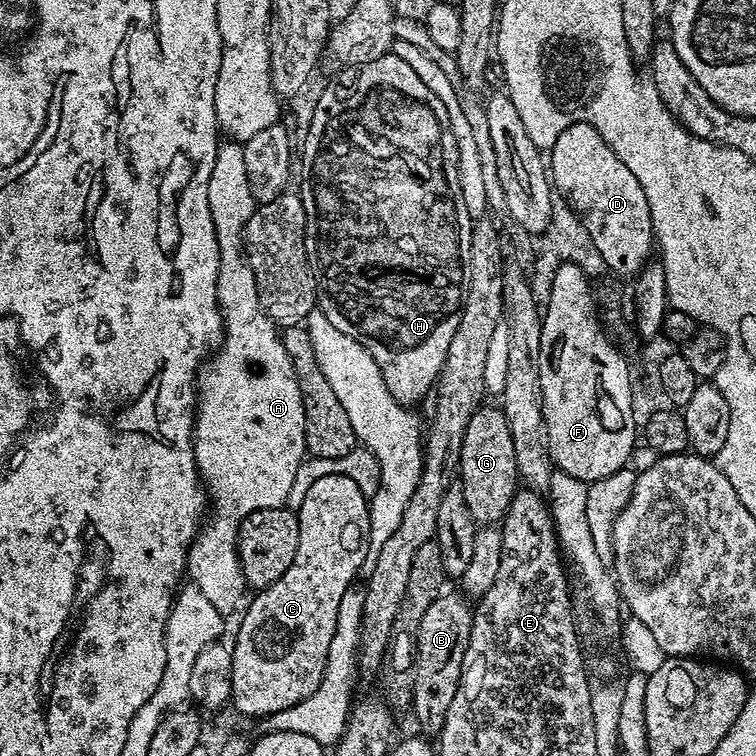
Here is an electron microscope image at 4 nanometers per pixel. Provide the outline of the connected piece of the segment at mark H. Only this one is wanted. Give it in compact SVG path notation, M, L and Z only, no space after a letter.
M391 54L361 63L359 68L360 72L340 70L340 73L321 90L320 97L316 100L316 109L312 112L312 121L306 124L304 147L298 156L298 172L300 168L298 193L306 210L306 254L309 266L316 275L318 306L324 311L326 318L330 318L331 324L338 326L342 334L350 334L350 338L362 342L362 346L370 350L370 358L374 358L374 362L378 362L378 370L382 370L386 390L394 394L399 404L416 406L412 404L418 403L427 392L429 395L433 391L436 381L440 378L442 366L446 362L446 354L450 350L454 330L458 330L459 315L464 303L466 265L470 258L474 217L466 210L466 202L462 202L456 165L458 150L454 142L450 118L446 115L446 106L442 106L438 94L434 94L430 86L425 86L422 78L418 78L418 74L405 70L402 58Z

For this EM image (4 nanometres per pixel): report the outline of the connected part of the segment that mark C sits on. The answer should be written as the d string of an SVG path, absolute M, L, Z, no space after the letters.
M342 474L317 475L304 492L302 506L298 509L300 525L298 526L298 551L294 554L294 562L290 562L290 570L282 574L269 588L261 588L255 593L256 596L247 601L243 609L244 617L240 620L240 629L236 632L236 641L230 644L233 658L233 680L232 695L230 699L231 707L236 707L244 716L261 716L267 718L278 714L278 710L290 710L290 706L298 706L302 698L310 698L314 690L318 690L318 682L322 682L322 674L326 670L326 654L330 654L330 641L334 638L334 622L338 622L338 605L342 602L342 594L346 594L348 588L353 587L355 576L361 575L360 567L362 562L366 562L368 557L368 543L370 542L370 510L368 505L369 497L358 490L358 485L354 483L354 478L346 478Z

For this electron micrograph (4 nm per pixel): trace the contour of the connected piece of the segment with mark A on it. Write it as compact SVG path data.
M229 139L217 143L214 170L210 170L210 186L206 186L206 198L210 198L210 218L214 218L214 234L220 247L218 302L220 314L224 318L224 330L218 347L198 373L198 399L196 423L192 425L192 449L211 508L206 523L188 547L186 576L190 583L202 590L202 594L214 605L214 610L228 618L231 617L231 612L236 607L239 609L246 600L244 575L236 553L236 537L240 534L240 523L251 512L257 512L260 508L283 508L287 505L290 486L294 486L294 474L298 474L301 464L306 459L304 407L302 394L298 390L298 378L290 362L290 354L286 354L286 346L282 346L277 325L259 304L254 270L251 269L243 248L244 224L249 222L257 208L254 194L250 194L250 182L246 182L246 154L243 143Z

